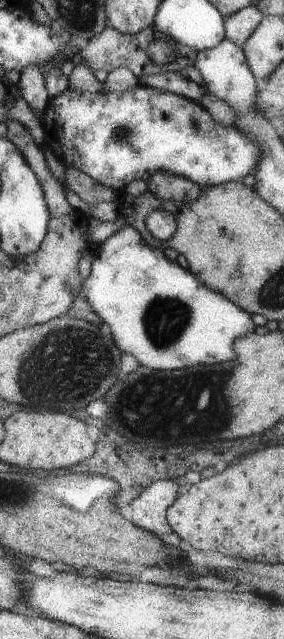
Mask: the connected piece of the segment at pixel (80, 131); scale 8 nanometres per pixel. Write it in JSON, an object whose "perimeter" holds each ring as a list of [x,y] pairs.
{"perimeter":[[[138,85],[134,88],[124,90],[124,92],[108,92],[101,90],[96,93],[76,93],[70,90],[68,87],[64,92],[58,94],[54,98],[49,98],[46,108],[40,118],[41,125],[44,132],[44,146],[49,148],[55,158],[64,166],[76,169],[77,171],[83,172],[86,176],[95,180],[102,186],[111,188],[114,191],[123,190],[131,180],[142,179],[145,182],[148,177],[156,171],[164,171],[170,175],[183,176],[185,179],[195,182],[201,188],[211,187],[212,185],[224,184],[228,181],[236,181],[237,178],[242,178],[246,174],[252,174],[254,165],[256,164],[257,158],[259,157],[258,144],[246,134],[246,132],[240,132],[236,126],[228,124],[222,124],[222,122],[216,122],[212,116],[208,114],[208,111],[201,107],[198,102],[189,100],[188,98],[170,94],[170,92],[164,92],[158,90],[158,88],[150,87],[147,85]]]}

